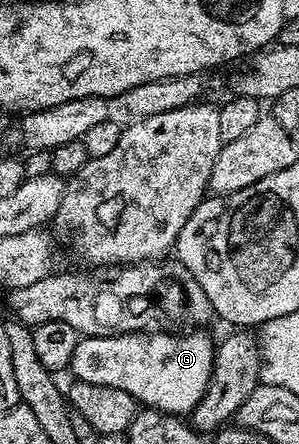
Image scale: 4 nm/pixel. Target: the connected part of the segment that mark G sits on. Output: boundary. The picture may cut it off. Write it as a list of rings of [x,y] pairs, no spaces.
[[[202,329],[168,332],[169,334],[132,332],[113,336],[80,337],[77,348],[73,348],[70,377],[76,382],[121,388],[121,392],[129,392],[136,403],[152,410],[178,416],[190,415],[191,409],[202,400],[209,388],[215,364],[216,343],[211,342],[210,336],[199,330]]]

